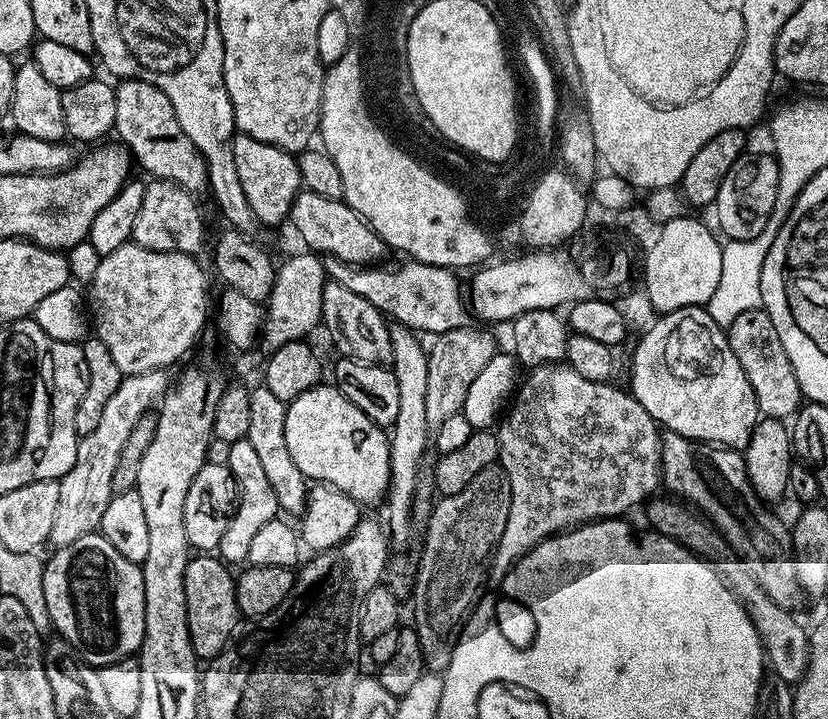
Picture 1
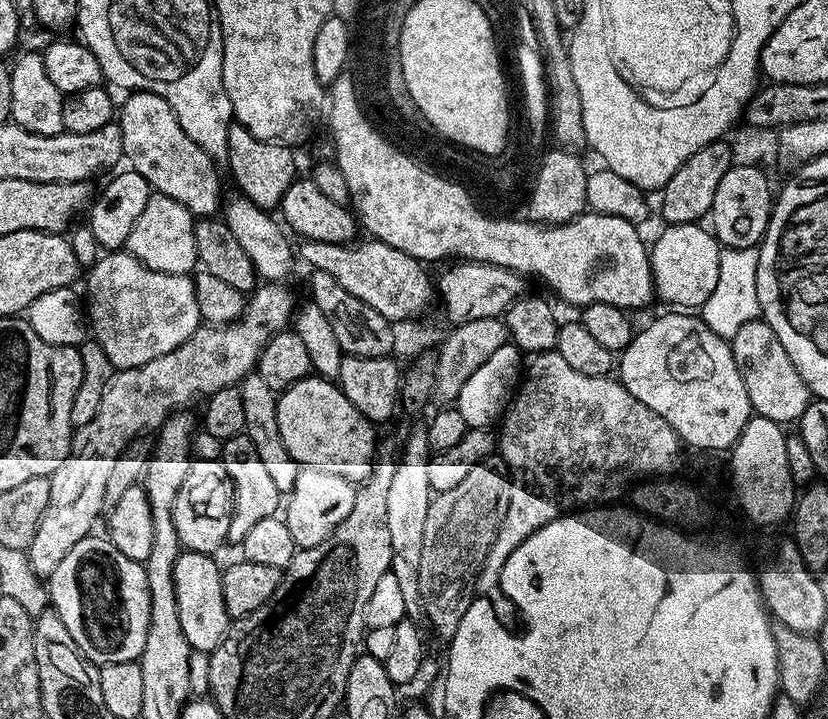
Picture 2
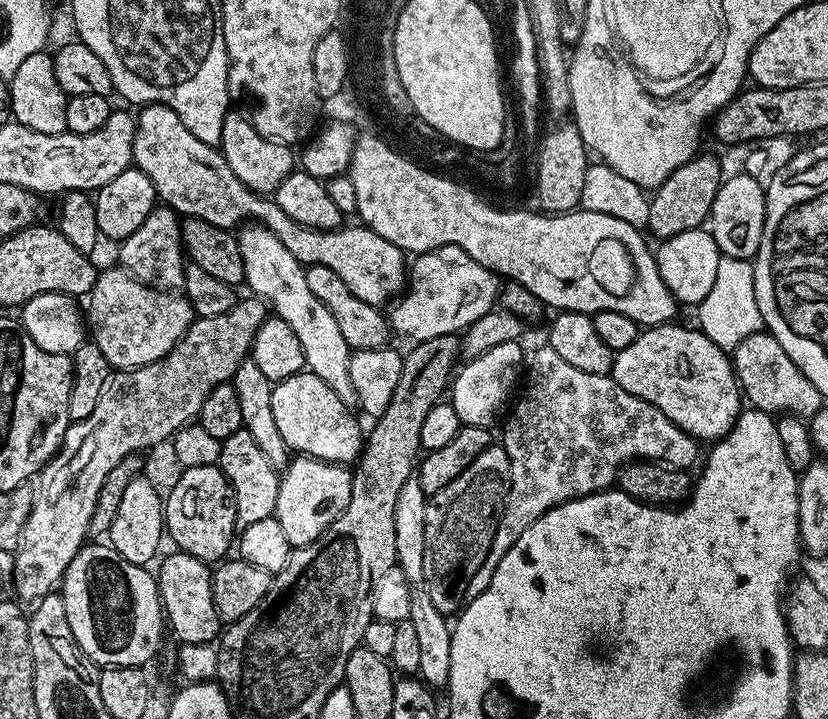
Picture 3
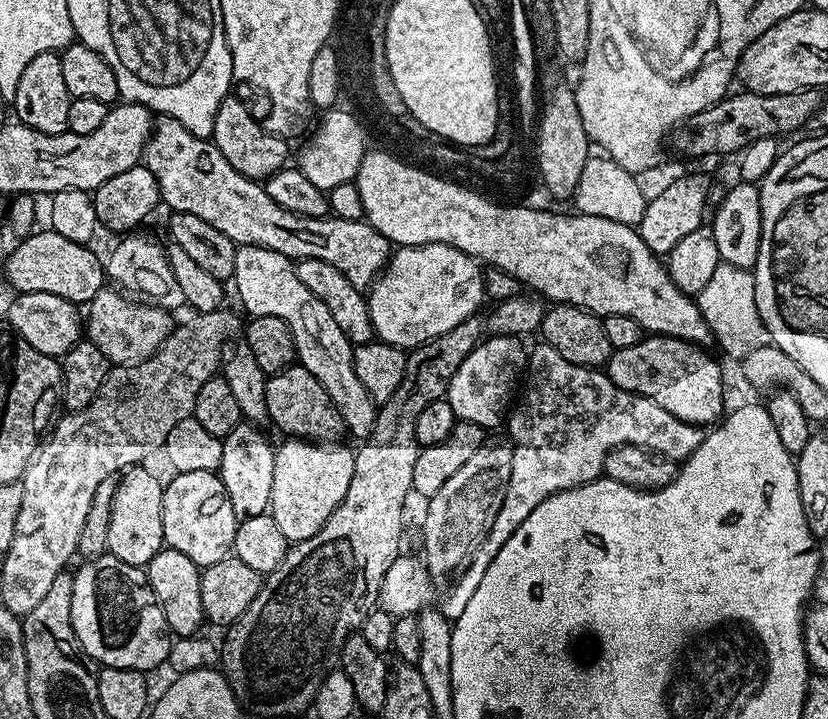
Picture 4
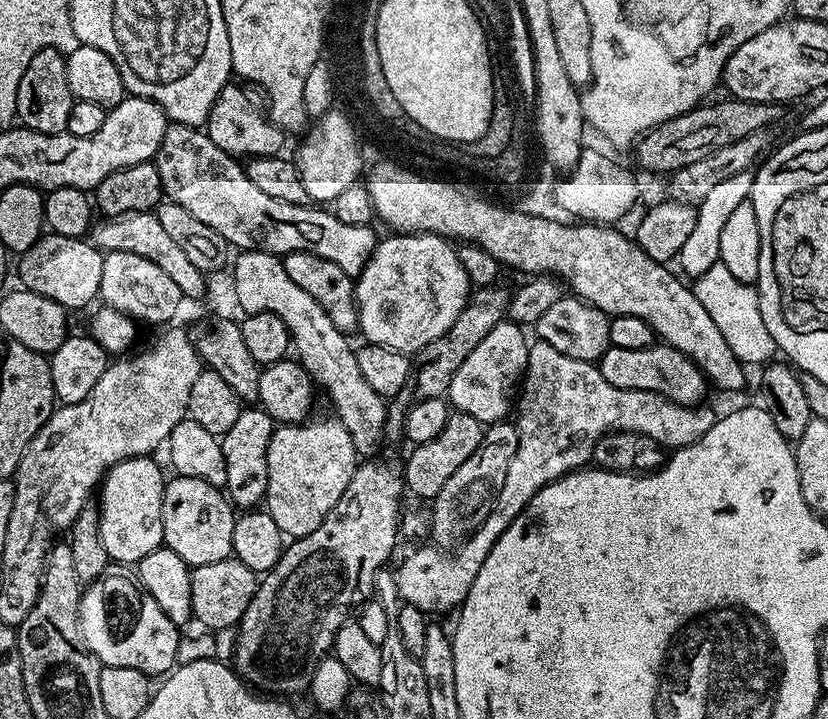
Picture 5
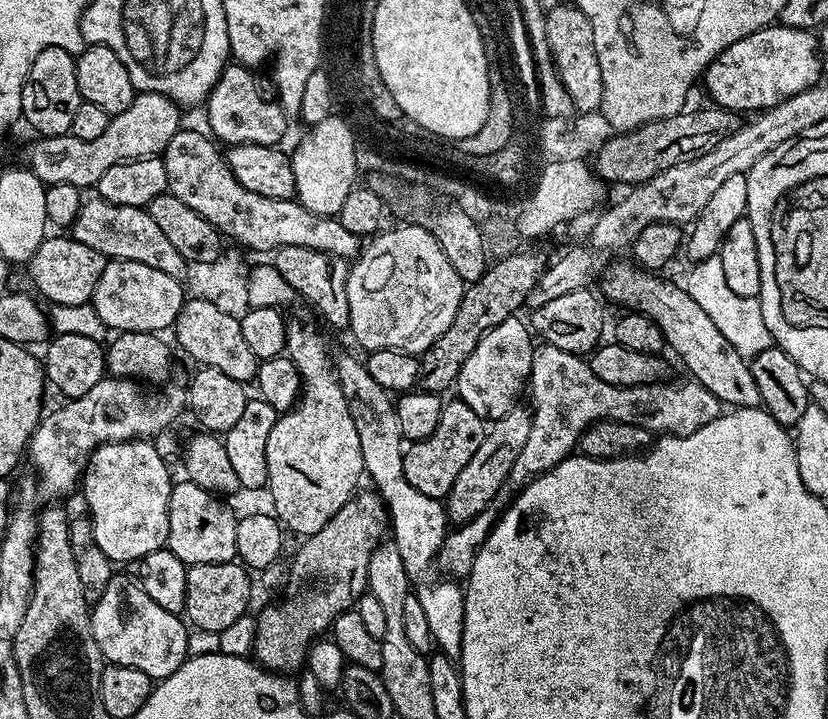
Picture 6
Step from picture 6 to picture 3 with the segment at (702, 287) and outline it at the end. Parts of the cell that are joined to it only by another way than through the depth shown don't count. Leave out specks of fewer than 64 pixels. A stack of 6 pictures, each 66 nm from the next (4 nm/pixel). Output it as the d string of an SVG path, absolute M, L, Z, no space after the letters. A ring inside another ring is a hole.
M721 256L718 262L718 274L715 275L714 286L710 294L698 305L701 332L714 342L714 346L731 350L736 348L744 338L764 328L764 319L758 310L758 298L754 298L754 270L752 260Z

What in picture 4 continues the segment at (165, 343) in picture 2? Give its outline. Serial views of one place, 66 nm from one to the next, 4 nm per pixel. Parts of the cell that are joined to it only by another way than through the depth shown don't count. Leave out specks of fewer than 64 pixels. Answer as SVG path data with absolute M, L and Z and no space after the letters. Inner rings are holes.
M105 286L87 305L86 336L113 365L137 364L153 356L172 333L172 316L171 311L157 308L151 302L141 302L115 287Z

